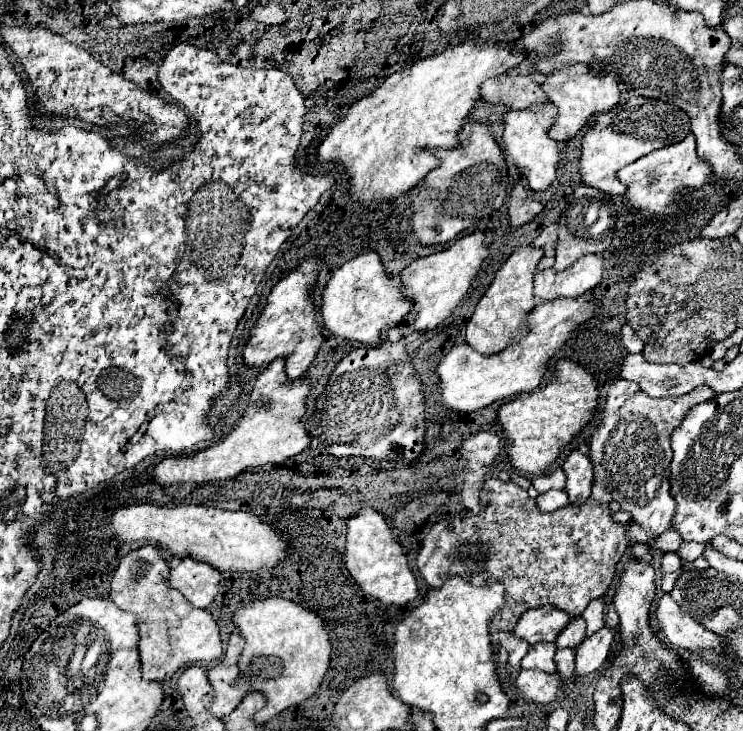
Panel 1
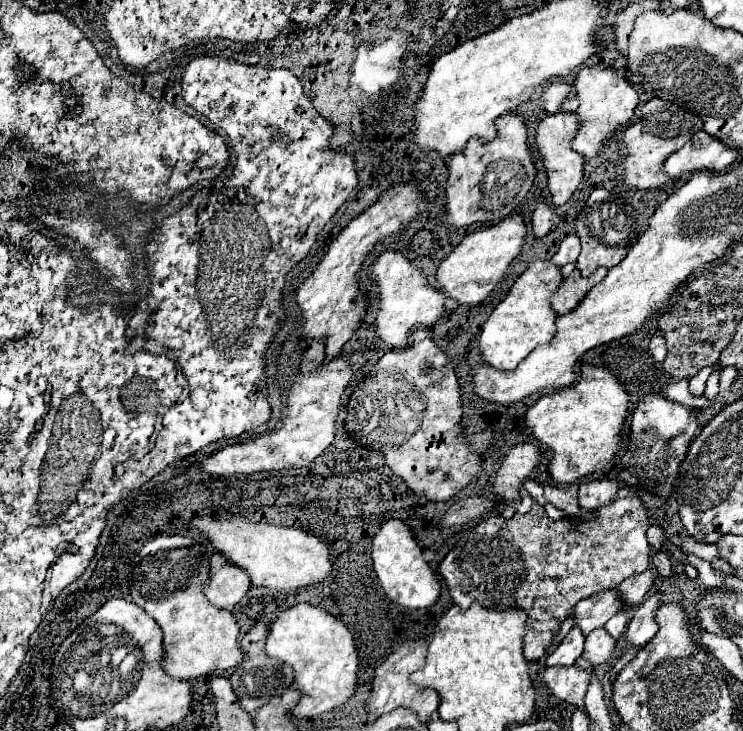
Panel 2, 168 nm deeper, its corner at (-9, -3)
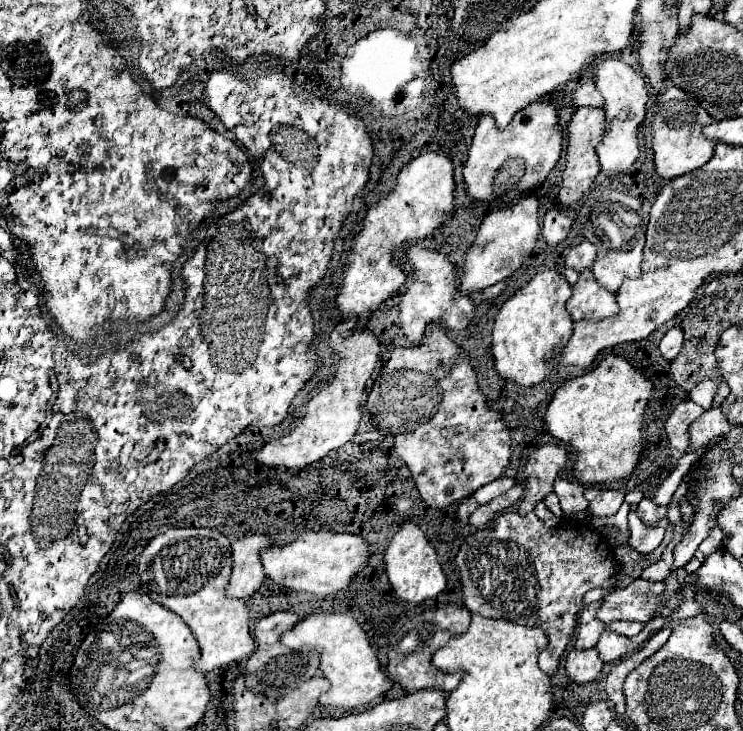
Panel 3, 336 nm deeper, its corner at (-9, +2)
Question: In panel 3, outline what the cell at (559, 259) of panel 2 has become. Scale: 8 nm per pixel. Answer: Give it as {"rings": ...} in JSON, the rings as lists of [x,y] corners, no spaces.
{"rings":[[[581,241],[579,245],[573,245],[567,255],[565,255],[565,265],[573,267],[575,271],[581,271],[581,269],[589,269],[591,263],[595,261],[595,245],[589,243],[589,241]]]}

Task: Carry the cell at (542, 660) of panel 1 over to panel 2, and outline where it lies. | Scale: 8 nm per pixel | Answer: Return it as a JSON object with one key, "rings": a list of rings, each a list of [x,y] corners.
{"rings":[[[573,626],[571,632],[563,638],[563,642],[555,648],[555,652],[547,656],[545,662],[547,666],[571,666],[583,654],[583,646],[585,634],[577,626]]]}

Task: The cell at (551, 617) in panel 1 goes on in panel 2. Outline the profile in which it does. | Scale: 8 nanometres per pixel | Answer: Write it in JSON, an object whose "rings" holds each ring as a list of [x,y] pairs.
{"rings":[[[617,588],[601,590],[601,594],[595,594],[593,598],[581,600],[575,606],[575,626],[581,628],[583,634],[589,634],[595,628],[603,628],[609,618],[613,618],[617,612],[625,612],[625,604],[617,594]]]}

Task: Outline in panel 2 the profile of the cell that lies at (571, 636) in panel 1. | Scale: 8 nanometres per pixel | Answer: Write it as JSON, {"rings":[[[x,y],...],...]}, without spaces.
{"rings":[[[597,628],[591,634],[587,634],[583,658],[587,658],[587,662],[591,664],[605,664],[615,652],[615,648],[617,648],[617,640],[611,638],[605,628]]]}

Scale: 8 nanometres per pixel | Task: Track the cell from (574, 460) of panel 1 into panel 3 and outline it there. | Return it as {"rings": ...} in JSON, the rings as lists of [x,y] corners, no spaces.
{"rings":[[[585,489],[585,499],[589,501],[589,509],[593,515],[609,517],[615,515],[623,503],[623,493],[619,489]]]}

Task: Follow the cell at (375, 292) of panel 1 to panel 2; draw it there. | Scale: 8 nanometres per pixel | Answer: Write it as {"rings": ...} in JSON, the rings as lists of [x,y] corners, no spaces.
{"rings":[[[397,250],[383,252],[371,266],[371,278],[377,284],[381,296],[381,306],[377,314],[377,336],[387,344],[391,344],[393,348],[405,348],[409,344],[411,332],[417,326],[431,328],[447,316],[445,310],[447,296],[441,290],[433,288],[425,280],[425,274],[401,252]]]}

